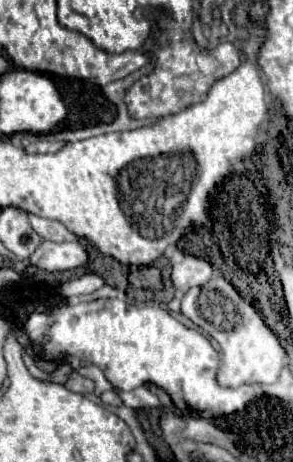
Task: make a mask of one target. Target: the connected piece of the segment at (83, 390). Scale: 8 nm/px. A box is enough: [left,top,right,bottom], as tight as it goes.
[66,372,94,394]

